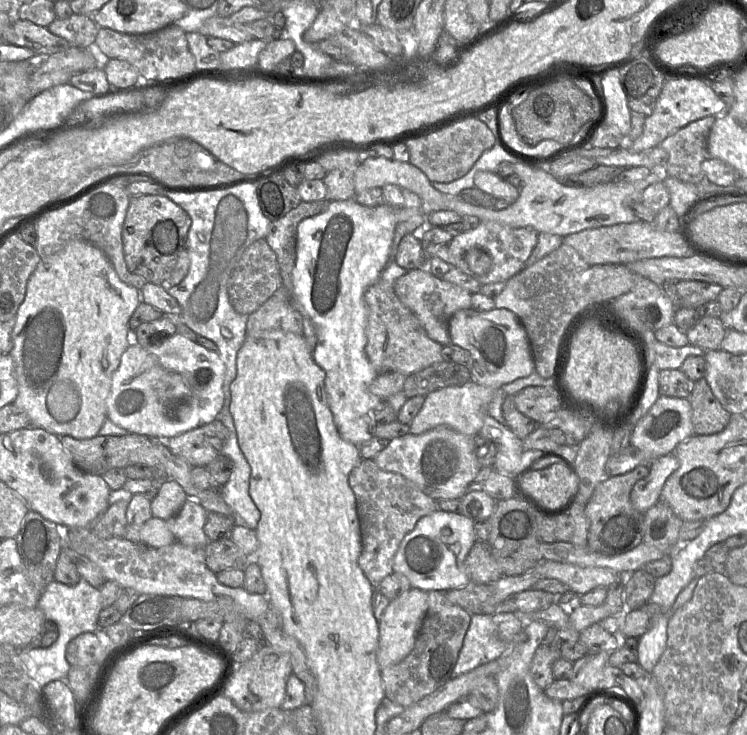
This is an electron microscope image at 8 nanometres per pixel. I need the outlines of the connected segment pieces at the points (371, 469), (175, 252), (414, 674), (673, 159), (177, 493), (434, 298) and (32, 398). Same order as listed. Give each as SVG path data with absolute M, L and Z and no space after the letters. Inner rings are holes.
M362 459L349 474L361 531L362 551L359 567L374 585L393 573L393 560L403 538L424 516L439 510L438 501L423 493L420 488L401 474L380 469L373 459Z
M142 195L132 197L122 227L124 259L128 270L142 276L147 282L160 285L174 270L179 254L186 248L191 218L188 213L164 195Z
M440 590L427 592L428 609L413 650L398 664L381 670L385 696L404 708L442 687L451 679L457 663L472 615L451 603L445 595L446 592Z
M707 116L693 121L659 144L668 153L663 173L691 184L705 179L701 165L711 158L707 138L715 120L715 116Z
M173 479L159 483L158 495L151 501L151 512L155 518L167 520L181 509L188 499L184 489Z
M426 267L407 271L395 281L393 288L401 302L417 317L429 338L443 347L451 344L449 319L455 312L471 308L471 294L467 290L433 275Z
M72 240L60 251L41 258L27 282L26 295L18 308L15 325L11 332L13 348L10 355L13 359L18 382L18 395L13 403L28 416L30 427L42 428L56 436L71 436L79 440L90 439L99 435L99 431L107 418L106 400L110 393L112 376L119 367L121 356L129 347L127 342L130 329L129 320L142 301L140 291L121 281L103 251L89 242Z

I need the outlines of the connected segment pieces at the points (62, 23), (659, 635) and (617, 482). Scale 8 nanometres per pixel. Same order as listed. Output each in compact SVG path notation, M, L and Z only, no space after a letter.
M79 13L67 19L56 18L47 28L52 34L67 40L72 47L88 47L95 43L100 27L92 16Z
M663 614L653 627L639 638L638 663L649 674L666 649L669 618L670 614Z
M639 465L625 474L606 476L595 488L584 509L589 521L587 546L591 551L604 556L616 556L634 549L642 542L644 514L633 507L630 493L634 484L649 473L650 466Z

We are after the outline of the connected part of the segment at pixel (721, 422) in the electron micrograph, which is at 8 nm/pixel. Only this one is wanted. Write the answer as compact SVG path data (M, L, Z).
M705 377L695 381L688 400L692 408L694 434L716 434L728 425L731 414L715 397Z

